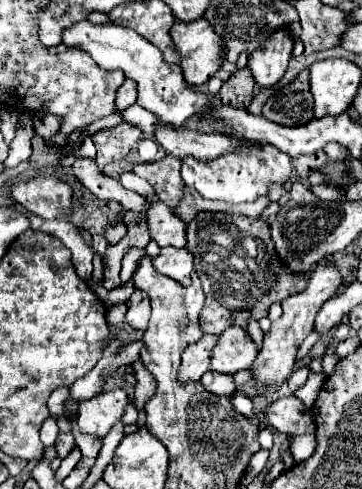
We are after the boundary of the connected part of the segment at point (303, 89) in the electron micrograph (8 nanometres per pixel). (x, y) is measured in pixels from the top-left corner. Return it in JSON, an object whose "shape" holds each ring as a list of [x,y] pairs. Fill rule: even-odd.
{"shape":[[[308,69],[300,71],[296,79],[280,87],[262,107],[262,115],[282,125],[302,125],[314,117],[312,95],[308,83]]]}

